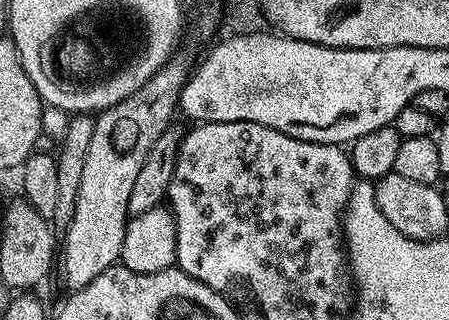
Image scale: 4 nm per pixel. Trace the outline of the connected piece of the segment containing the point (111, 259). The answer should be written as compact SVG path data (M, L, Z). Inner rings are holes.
M178 58L167 61L163 67L153 74L143 86L131 97L117 102L112 108L95 116L93 142L89 142L89 154L85 154L85 167L81 173L81 186L77 190L77 206L73 210L73 218L61 236L61 251L57 256L57 272L63 275L63 284L67 290L84 288L105 270L120 263L121 242L125 242L129 206L129 193L133 191L137 173L145 166L145 158L149 158L149 150L153 150L153 142L161 138L161 134L172 127L174 116L179 107L179 92L185 86L189 68Z

